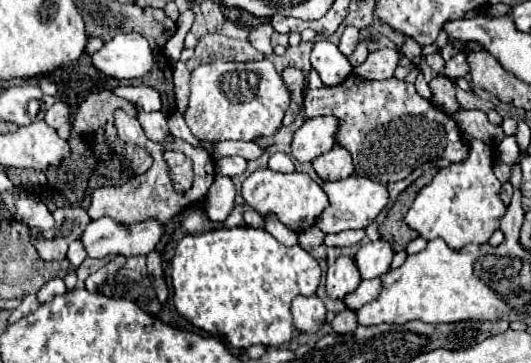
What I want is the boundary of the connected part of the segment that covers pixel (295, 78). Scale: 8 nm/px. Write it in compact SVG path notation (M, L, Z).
M284 69L282 73L282 79L284 79L284 85L290 89L290 107L284 115L284 121L282 125L290 125L296 115L300 113L300 107L302 107L302 91L304 91L304 73L300 69Z

